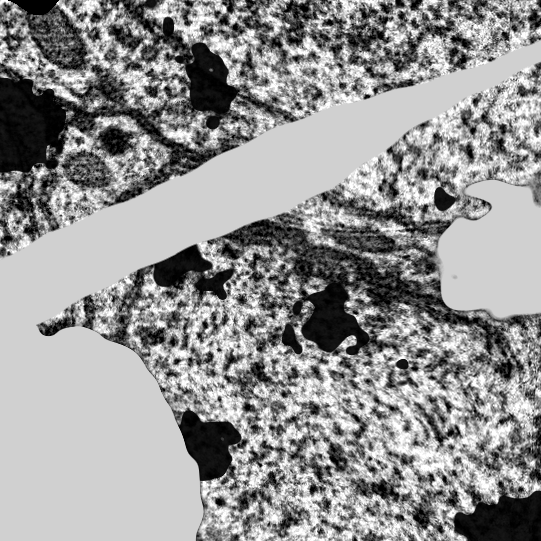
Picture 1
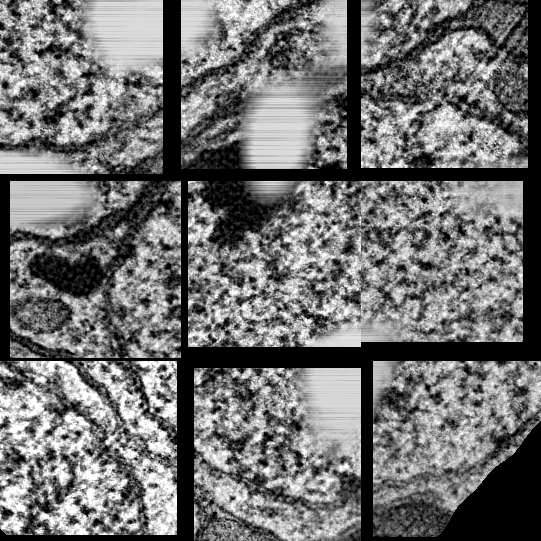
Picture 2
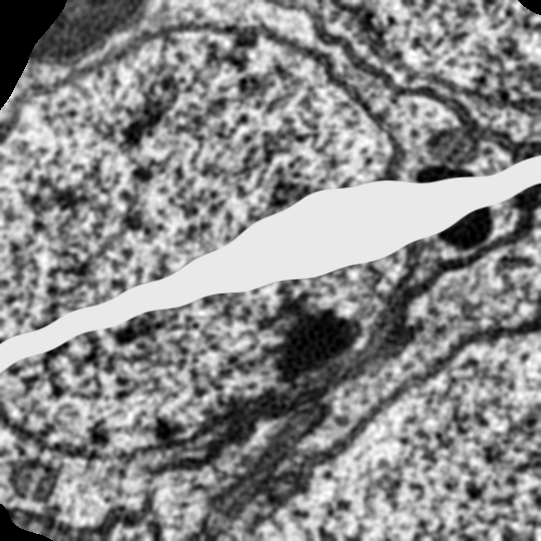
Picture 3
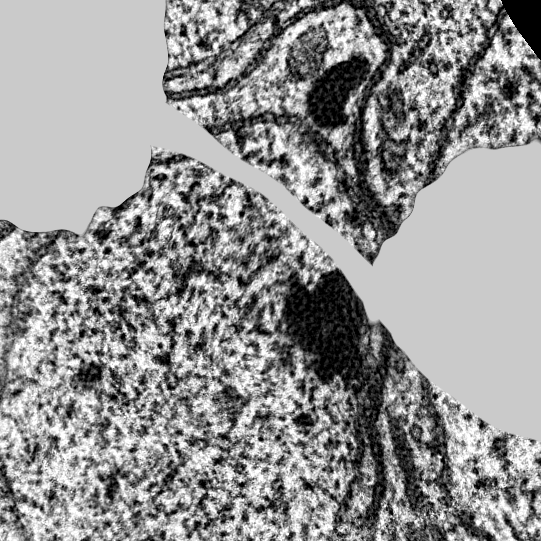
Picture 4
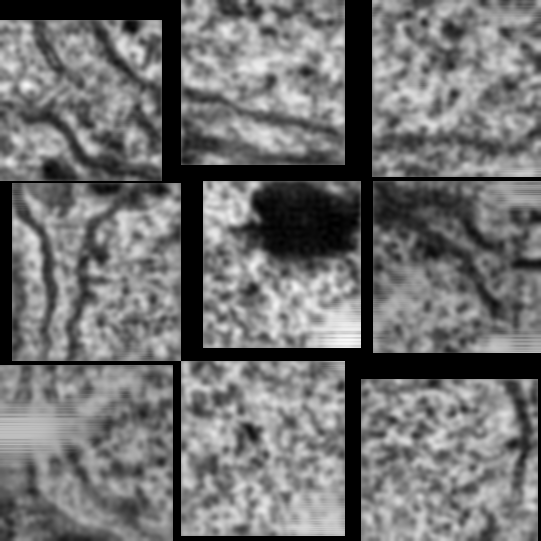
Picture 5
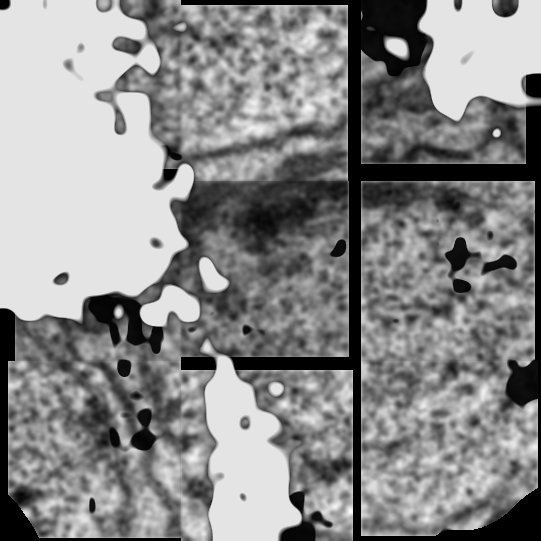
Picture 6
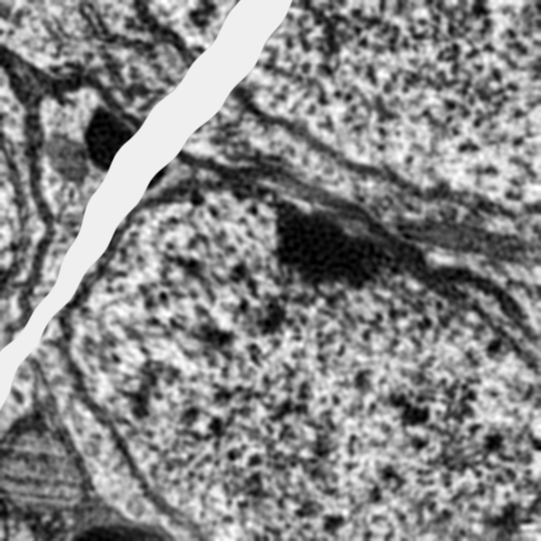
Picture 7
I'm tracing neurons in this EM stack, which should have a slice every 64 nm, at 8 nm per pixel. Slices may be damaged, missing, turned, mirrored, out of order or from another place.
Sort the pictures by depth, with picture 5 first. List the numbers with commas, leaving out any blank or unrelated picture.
5, 2, 4, 7, 3, 6, 1

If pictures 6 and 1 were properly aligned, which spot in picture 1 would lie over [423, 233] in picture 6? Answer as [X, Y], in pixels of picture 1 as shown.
[442, 349]

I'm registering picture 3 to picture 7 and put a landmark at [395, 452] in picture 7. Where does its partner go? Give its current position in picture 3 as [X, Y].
[96, 284]

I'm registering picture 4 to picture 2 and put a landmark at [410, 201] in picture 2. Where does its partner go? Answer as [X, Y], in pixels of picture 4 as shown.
[242, 479]

